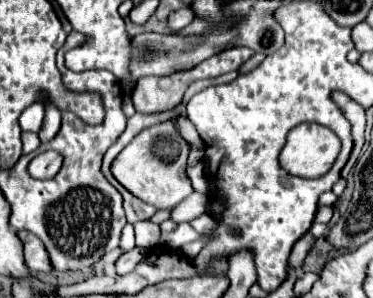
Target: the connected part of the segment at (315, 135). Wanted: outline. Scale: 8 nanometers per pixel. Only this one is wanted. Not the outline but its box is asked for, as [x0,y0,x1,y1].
[280,124,340,178]

